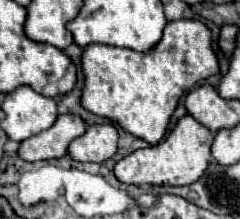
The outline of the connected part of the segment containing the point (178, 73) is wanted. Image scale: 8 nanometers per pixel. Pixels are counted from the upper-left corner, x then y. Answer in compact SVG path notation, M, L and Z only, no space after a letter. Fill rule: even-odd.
M179 19L167 23L163 39L147 53L97 43L89 45L83 53L83 71L85 87L81 105L155 145L165 137L181 97L199 81L219 73L219 59L213 49L211 29L199 19Z

